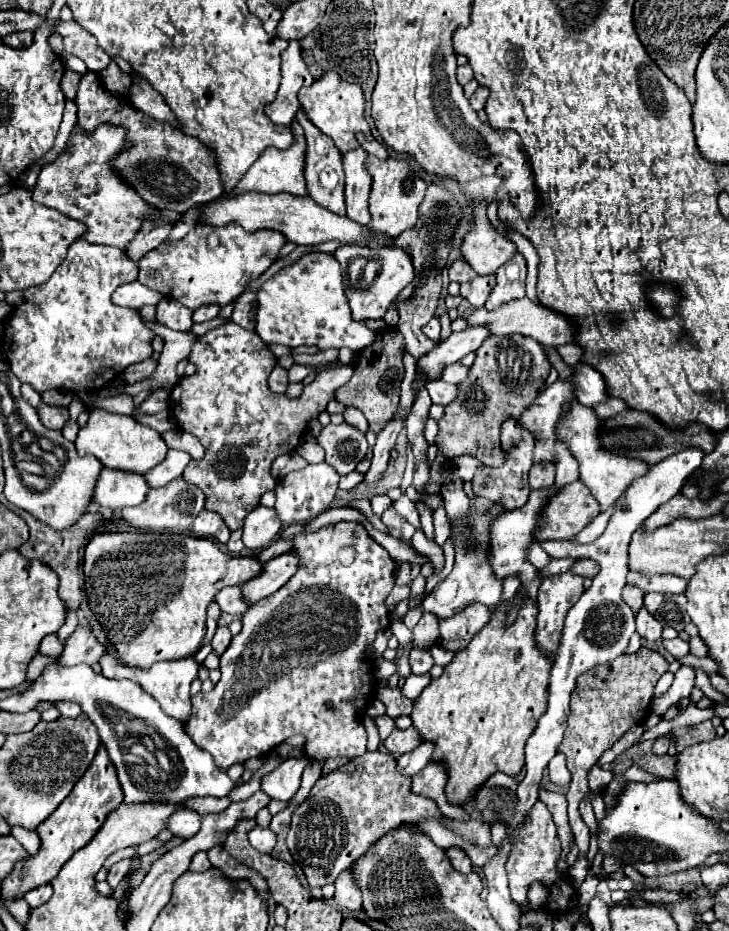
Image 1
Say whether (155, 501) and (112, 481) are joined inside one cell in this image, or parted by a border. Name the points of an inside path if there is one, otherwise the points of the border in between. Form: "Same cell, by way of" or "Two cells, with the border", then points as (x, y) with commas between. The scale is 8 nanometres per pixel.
Two cells, with the border (122, 510), (125, 507), (138, 506), (138, 504), (141, 504), (146, 499), (146, 496), (148, 495), (148, 492), (151, 489)

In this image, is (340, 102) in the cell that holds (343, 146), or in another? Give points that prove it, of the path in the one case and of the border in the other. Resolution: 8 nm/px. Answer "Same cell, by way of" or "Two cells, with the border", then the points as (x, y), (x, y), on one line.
Same cell, by way of (342, 144)

